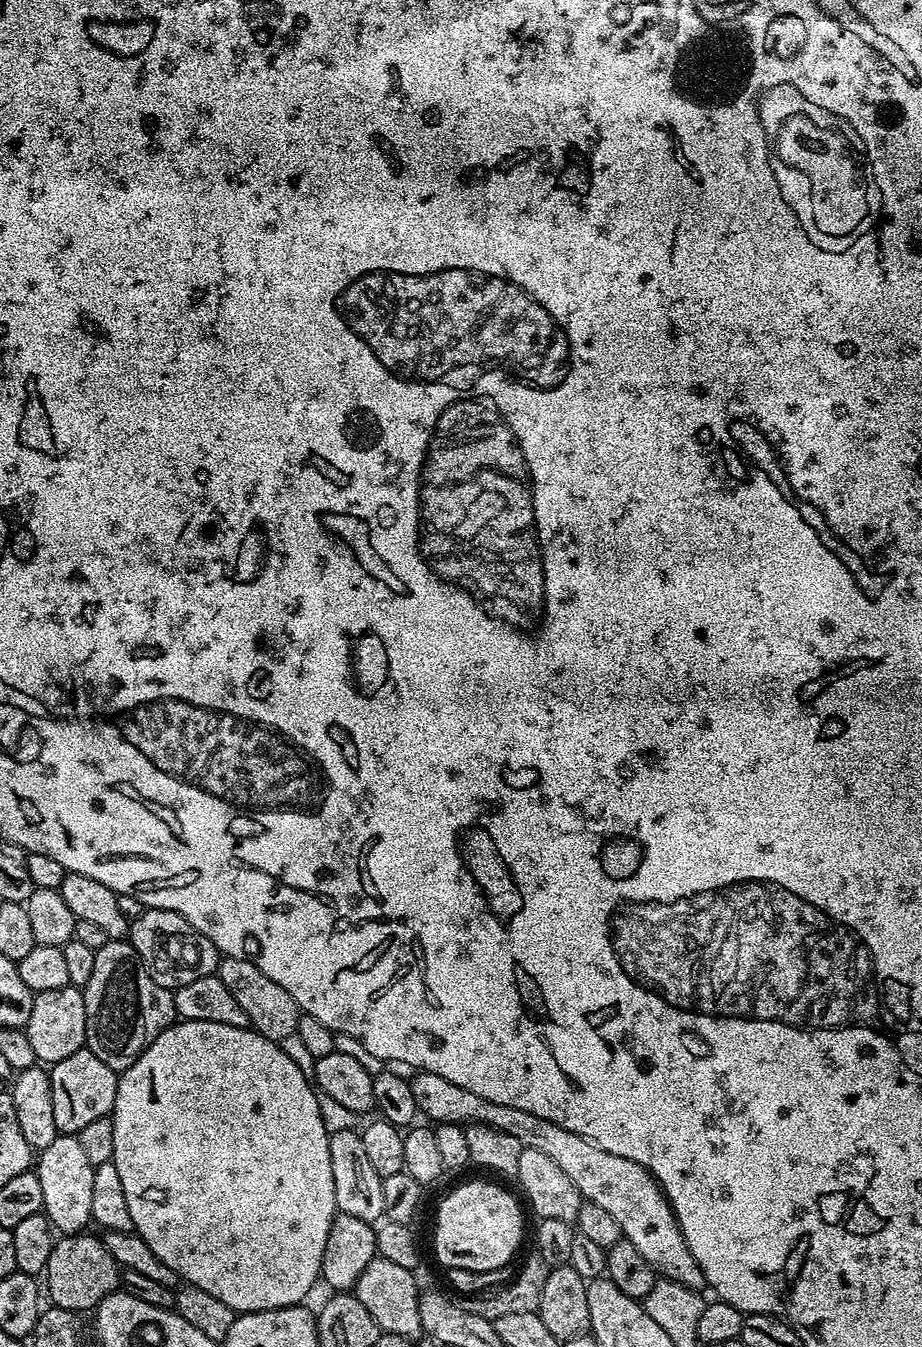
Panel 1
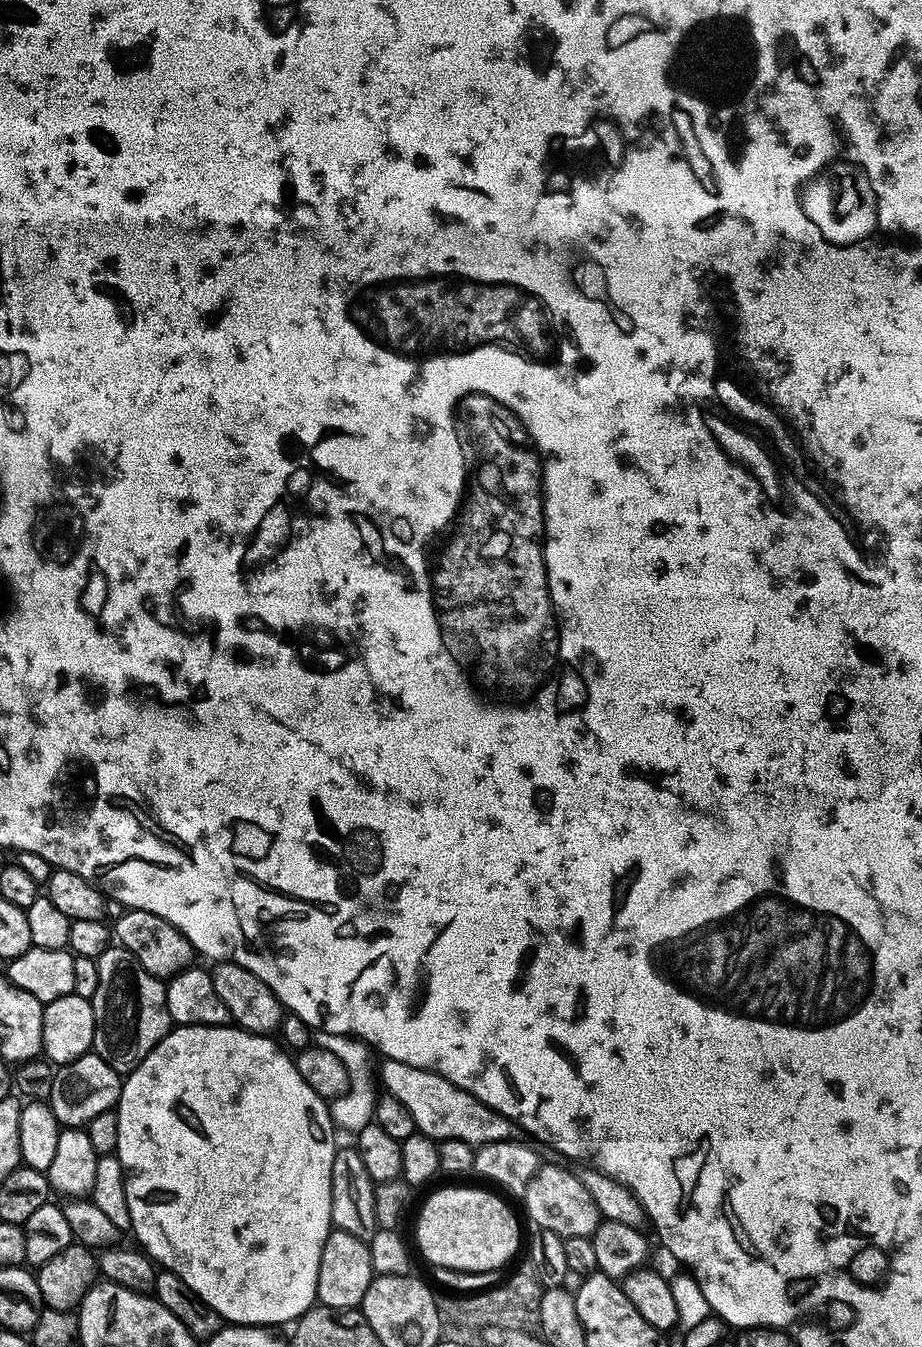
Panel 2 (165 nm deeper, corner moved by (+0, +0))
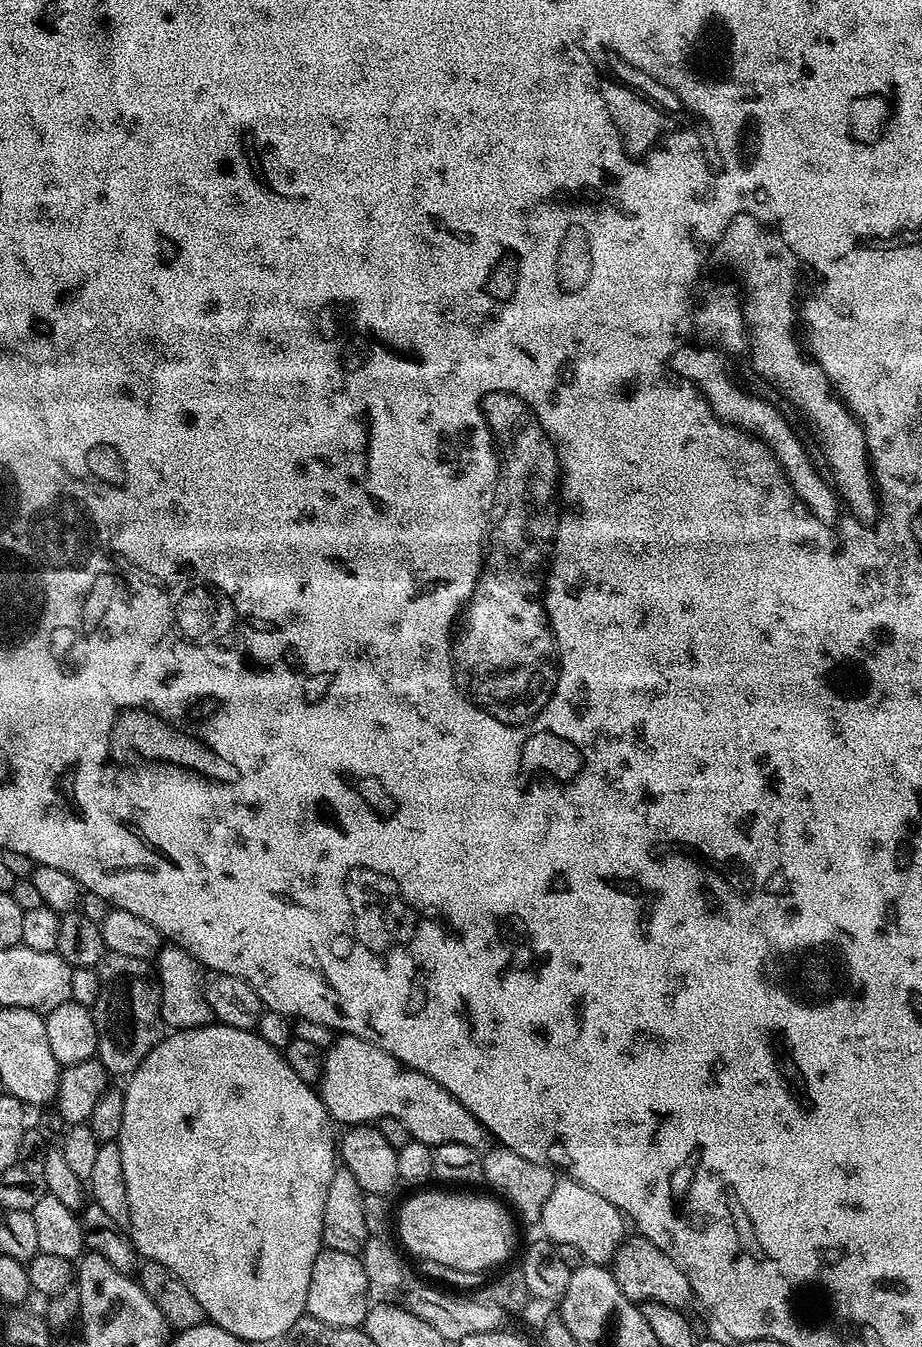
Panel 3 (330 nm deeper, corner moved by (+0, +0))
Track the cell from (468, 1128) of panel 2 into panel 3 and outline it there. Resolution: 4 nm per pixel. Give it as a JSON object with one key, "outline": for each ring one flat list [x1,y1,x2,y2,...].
{"outline":[[347,1034,336,1039,340,1040,334,1041,323,1053,324,1069,318,1081,318,1091,324,1109,337,1125,368,1124,389,1116,398,1118,398,1122,402,1122,402,1126,410,1130,413,1140,420,1140,423,1144,470,1146,481,1154,488,1151,490,1147,488,1131,480,1125,478,1118,474,1118,474,1114,470,1114,470,1110,466,1110,466,1106,462,1106,462,1102,455,1100,438,1082,434,1082,426,1074,416,1072,413,1068,401,1066,389,1052,384,1052,369,1040]]}

